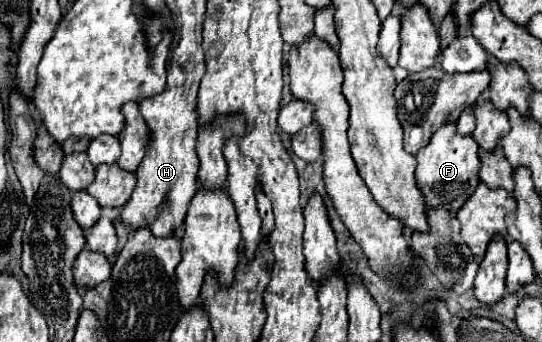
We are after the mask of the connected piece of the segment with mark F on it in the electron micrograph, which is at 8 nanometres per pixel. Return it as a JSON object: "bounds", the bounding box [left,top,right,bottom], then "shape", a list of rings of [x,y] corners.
{"bounds":[415,106,479,212],"shape":[[[467,106],[459,120],[457,120],[457,132],[455,132],[455,122],[445,124],[441,130],[433,134],[429,144],[417,152],[417,170],[415,170],[415,180],[417,186],[425,198],[425,204],[429,208],[443,206],[449,212],[457,212],[467,198],[473,194],[473,190],[479,184],[479,146],[477,142],[469,136],[475,128],[475,116],[471,106]]]}

